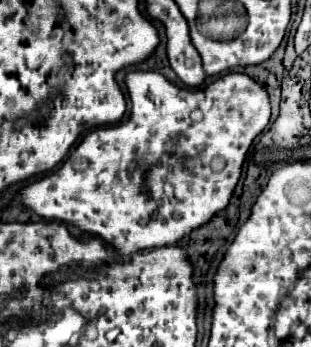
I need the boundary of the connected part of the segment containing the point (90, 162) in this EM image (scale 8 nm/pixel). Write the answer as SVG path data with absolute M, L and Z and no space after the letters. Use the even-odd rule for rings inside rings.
M130 72L126 74L124 82L130 90L132 112L116 126L89 131L60 168L50 176L22 186L18 190L18 198L24 208L30 208L40 218L72 224L84 234L102 238L106 244L112 246L116 254L130 256L146 248L178 244L192 230L202 228L218 212L228 208L230 198L242 176L246 152L252 146L254 138L268 126L272 108L266 88L242 72L224 74L200 88L180 88L172 82L166 82L166 78L158 72ZM160 132L172 134L166 140L168 156L156 170L140 176L136 166L136 152L146 148L148 140ZM216 158L222 158L226 162L222 170L212 168L212 162ZM166 184L174 186L174 196L168 196L164 192Z

